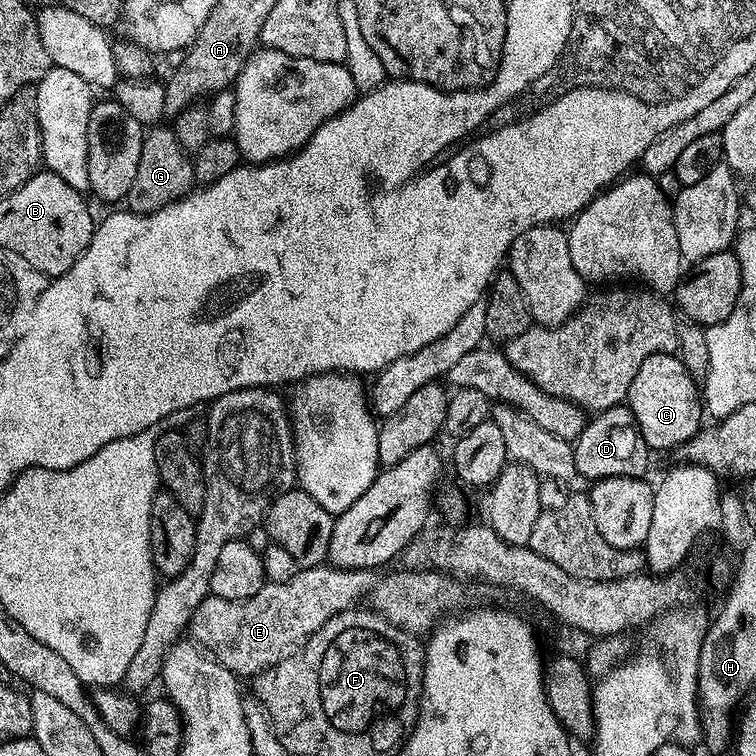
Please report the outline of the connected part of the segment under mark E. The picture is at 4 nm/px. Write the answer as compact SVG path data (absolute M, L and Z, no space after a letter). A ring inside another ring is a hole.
M321 566L319 568L302 568L296 571L290 582L277 584L264 583L258 594L249 600L227 600L209 594L194 610L190 625L190 636L197 645L213 660L217 660L226 670L235 672L237 677L255 678L259 672L264 672L274 666L280 659L288 655L297 646L314 635L323 624L337 616L339 612L347 612L358 600L363 601L371 592L374 576L367 568L362 570L346 570Z

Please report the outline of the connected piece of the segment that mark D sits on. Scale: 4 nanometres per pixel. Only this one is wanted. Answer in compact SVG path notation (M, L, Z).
M623 403L595 413L572 444L572 453L577 477L585 476L588 482L595 482L615 476L643 477L648 468L650 449L636 425L634 414L628 409L627 403Z

